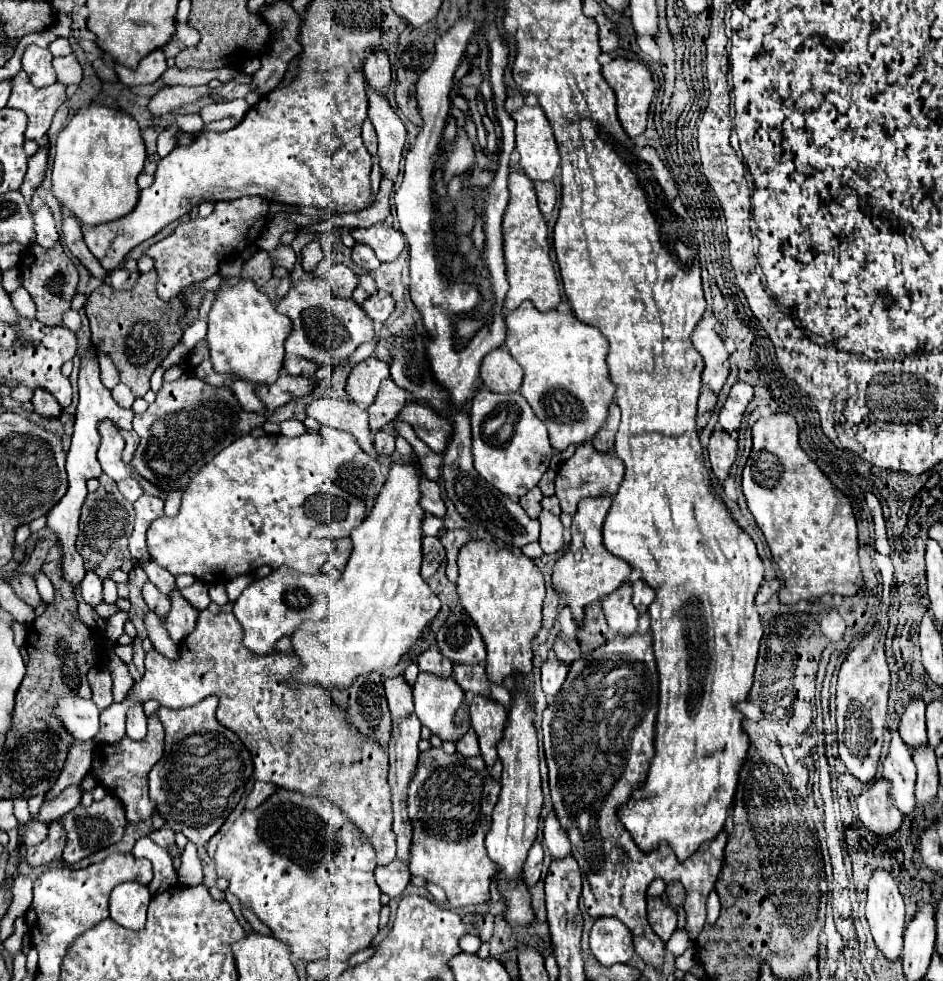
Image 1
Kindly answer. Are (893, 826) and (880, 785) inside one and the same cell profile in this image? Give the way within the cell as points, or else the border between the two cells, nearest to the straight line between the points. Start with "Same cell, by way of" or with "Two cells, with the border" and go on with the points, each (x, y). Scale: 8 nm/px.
Same cell, by way of (889, 826)

